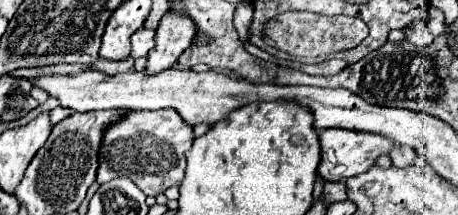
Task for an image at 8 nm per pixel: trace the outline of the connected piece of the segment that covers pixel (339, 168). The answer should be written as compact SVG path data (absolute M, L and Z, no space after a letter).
M326 129L320 131L322 159L318 165L318 175L326 181L342 181L370 169L380 155L390 155L396 141L380 135L380 133L364 133L364 131L344 131L344 129Z

